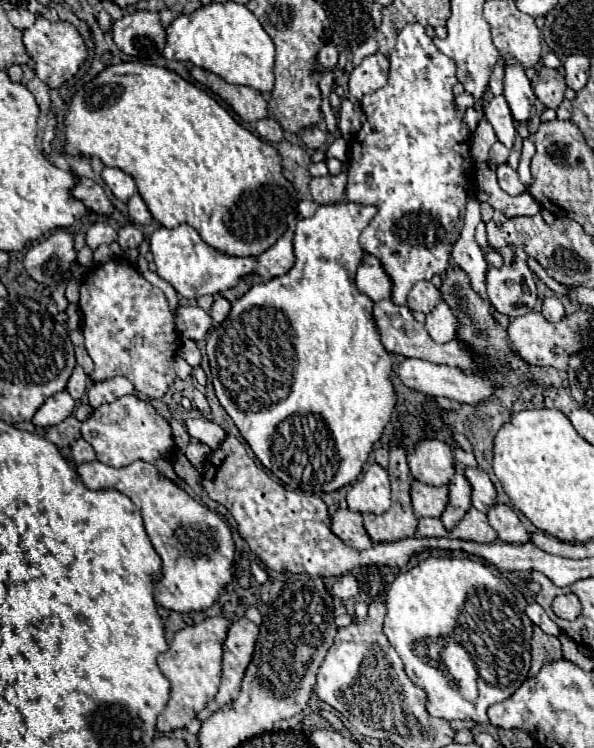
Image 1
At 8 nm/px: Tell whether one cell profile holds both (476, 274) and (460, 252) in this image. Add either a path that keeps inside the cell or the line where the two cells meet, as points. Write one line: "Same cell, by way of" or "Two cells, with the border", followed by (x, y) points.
Same cell, by way of (472, 266)

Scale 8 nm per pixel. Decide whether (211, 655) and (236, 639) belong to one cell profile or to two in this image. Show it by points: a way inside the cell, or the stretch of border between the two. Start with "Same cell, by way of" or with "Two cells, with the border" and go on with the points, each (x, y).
Two cells, with the border (196, 718), (209, 704), (209, 701), (217, 696), (222, 677), (223, 645), (233, 621)

